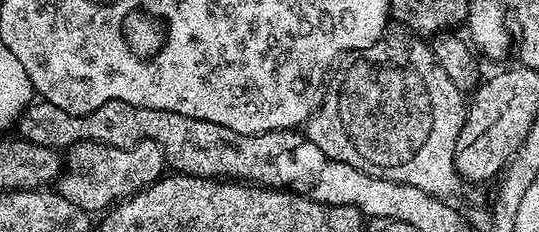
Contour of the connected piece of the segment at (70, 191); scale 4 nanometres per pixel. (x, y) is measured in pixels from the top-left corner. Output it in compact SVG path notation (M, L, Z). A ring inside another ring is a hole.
M81 140L78 144L71 144L65 153L64 171L56 181L56 191L58 195L68 198L72 206L80 206L80 210L87 214L102 214L123 198L129 198L162 179L167 168L164 150L151 140L140 142L135 148L113 148Z

